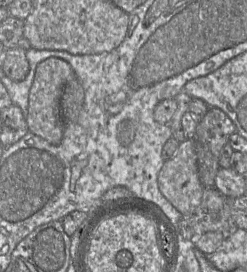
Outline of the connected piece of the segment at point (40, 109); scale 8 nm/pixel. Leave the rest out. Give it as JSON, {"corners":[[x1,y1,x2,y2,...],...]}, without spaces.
{"corners":[[57,57,41,61,35,70,34,80,29,91,26,123,29,132,45,139,52,145,60,144,63,137,64,123,61,119,60,99,65,84,74,76,76,75,70,64]]}

